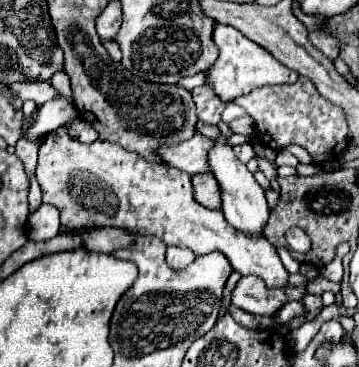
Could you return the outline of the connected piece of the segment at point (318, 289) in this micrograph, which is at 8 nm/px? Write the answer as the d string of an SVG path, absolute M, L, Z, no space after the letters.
M321 273L315 275L313 279L309 279L309 285L307 285L307 291L309 291L311 295L321 295L321 293L325 293L325 291L339 293L339 289L341 289L339 283L331 283L331 281L327 281Z

